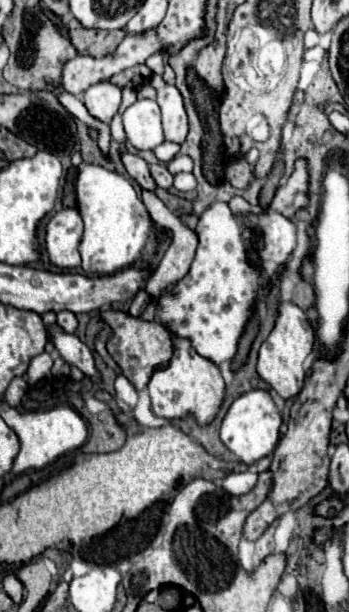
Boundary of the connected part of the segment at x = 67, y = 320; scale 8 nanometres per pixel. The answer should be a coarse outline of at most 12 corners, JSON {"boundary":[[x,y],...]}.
{"boundary":[[68,310],[58,314],[58,326],[64,332],[74,332],[78,320]]}

